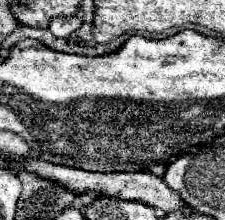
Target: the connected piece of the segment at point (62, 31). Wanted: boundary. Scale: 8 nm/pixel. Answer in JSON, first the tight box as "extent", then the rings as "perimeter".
{"extent":[49,16,81,38],"perimeter":[[[59,16],[51,20],[49,30],[57,36],[57,38],[67,38],[69,34],[73,34],[77,28],[81,26],[81,18],[79,16]]]}

